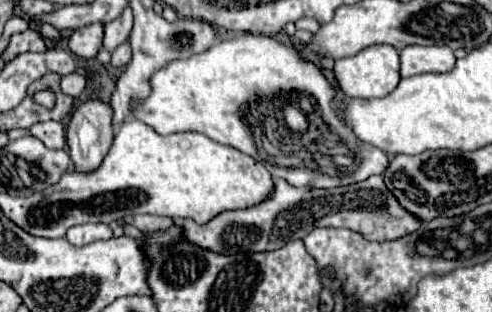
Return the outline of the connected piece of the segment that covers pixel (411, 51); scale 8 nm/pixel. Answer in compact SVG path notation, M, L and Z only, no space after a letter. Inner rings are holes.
M409 45L401 53L401 77L411 77L419 73L447 73L455 67L455 55L445 45Z

